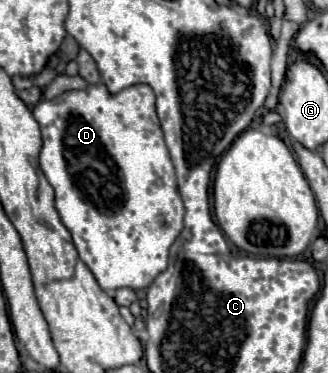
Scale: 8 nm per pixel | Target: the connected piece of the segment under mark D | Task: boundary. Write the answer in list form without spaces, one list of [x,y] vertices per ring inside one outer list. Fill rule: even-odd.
[[[99,82],[85,90],[63,92],[53,100],[41,100],[33,108],[33,116],[43,134],[43,148],[39,154],[41,170],[55,188],[55,208],[73,236],[79,258],[89,266],[103,290],[147,290],[151,280],[167,268],[169,248],[183,230],[185,214],[183,200],[177,192],[175,168],[155,114],[153,90],[139,84],[111,96],[105,84]],[[107,206],[115,210],[109,222],[105,220]]]

